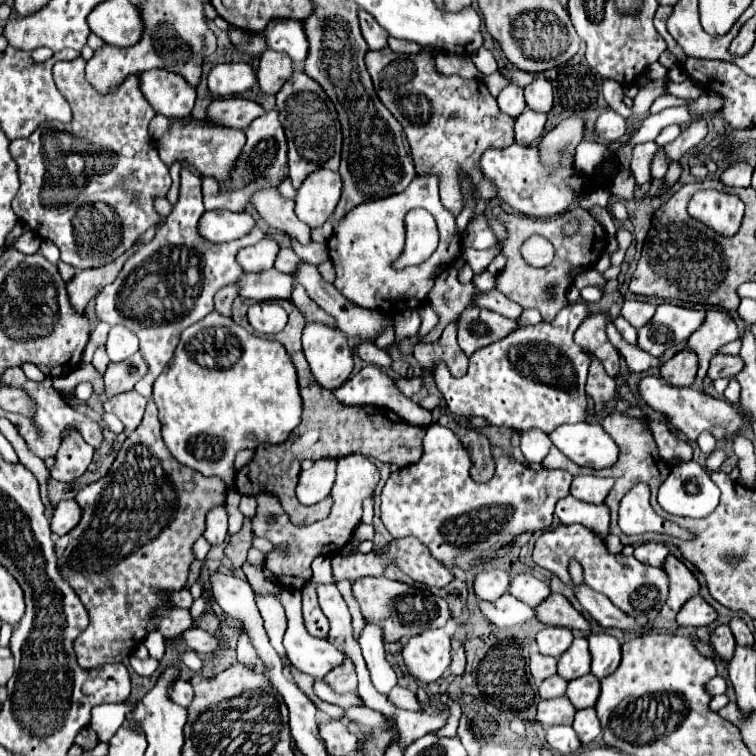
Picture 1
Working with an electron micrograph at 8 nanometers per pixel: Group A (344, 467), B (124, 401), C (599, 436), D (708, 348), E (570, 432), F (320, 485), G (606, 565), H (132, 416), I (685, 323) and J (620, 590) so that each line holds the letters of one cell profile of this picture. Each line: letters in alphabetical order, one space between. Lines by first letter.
A
B H
C E
D
F
G J
I

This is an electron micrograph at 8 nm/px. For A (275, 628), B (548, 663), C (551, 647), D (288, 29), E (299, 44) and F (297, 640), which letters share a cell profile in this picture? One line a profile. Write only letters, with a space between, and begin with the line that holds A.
A
B
C
D E
F

